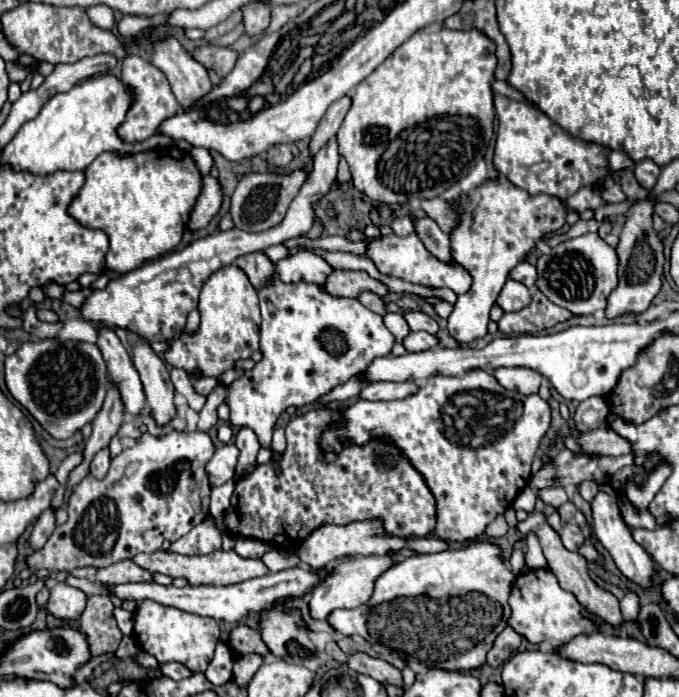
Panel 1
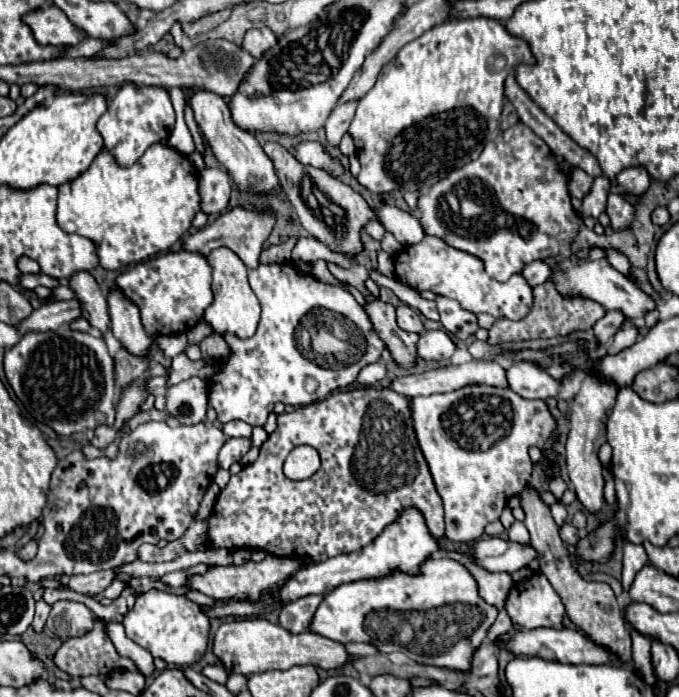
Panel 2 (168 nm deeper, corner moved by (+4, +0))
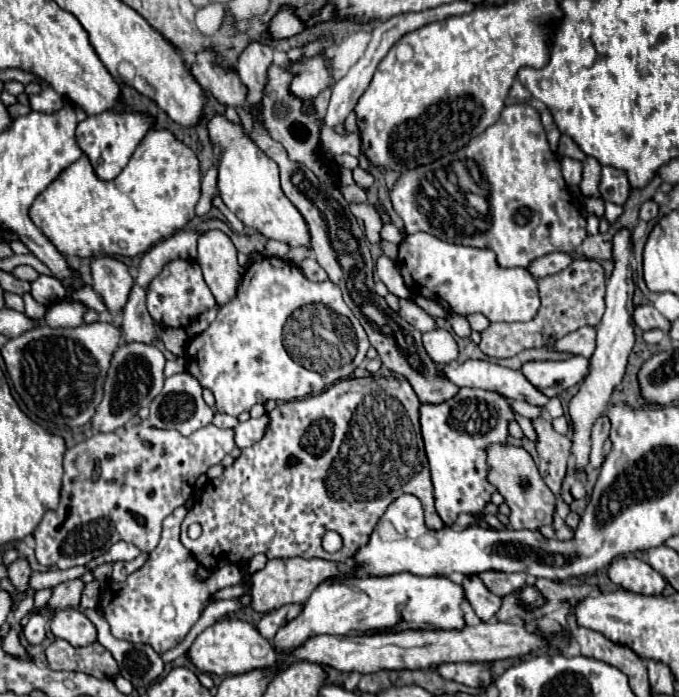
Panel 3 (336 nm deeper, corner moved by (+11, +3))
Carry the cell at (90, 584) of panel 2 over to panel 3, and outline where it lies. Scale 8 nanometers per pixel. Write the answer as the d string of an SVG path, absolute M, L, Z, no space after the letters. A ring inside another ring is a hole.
M73 579L73 581L65 581L65 583L55 585L47 607L41 609L41 615L51 615L53 611L65 609L65 607L79 607L83 587L85 587L85 583L81 579Z

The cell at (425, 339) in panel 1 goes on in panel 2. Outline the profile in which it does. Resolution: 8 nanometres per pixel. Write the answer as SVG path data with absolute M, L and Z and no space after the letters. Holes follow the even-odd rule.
M430 330L430 332L420 334L418 356L424 360L448 362L450 356L454 354L454 350L456 350L456 346L444 330Z

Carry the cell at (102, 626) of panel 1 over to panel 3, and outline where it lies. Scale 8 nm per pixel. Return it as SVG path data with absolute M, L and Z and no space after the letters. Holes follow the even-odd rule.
M55 639L47 647L47 661L49 667L55 671L83 671L87 675L99 677L99 679L115 679L119 675L117 661L113 655L101 645L101 643L91 643L85 647L73 647L67 641Z

